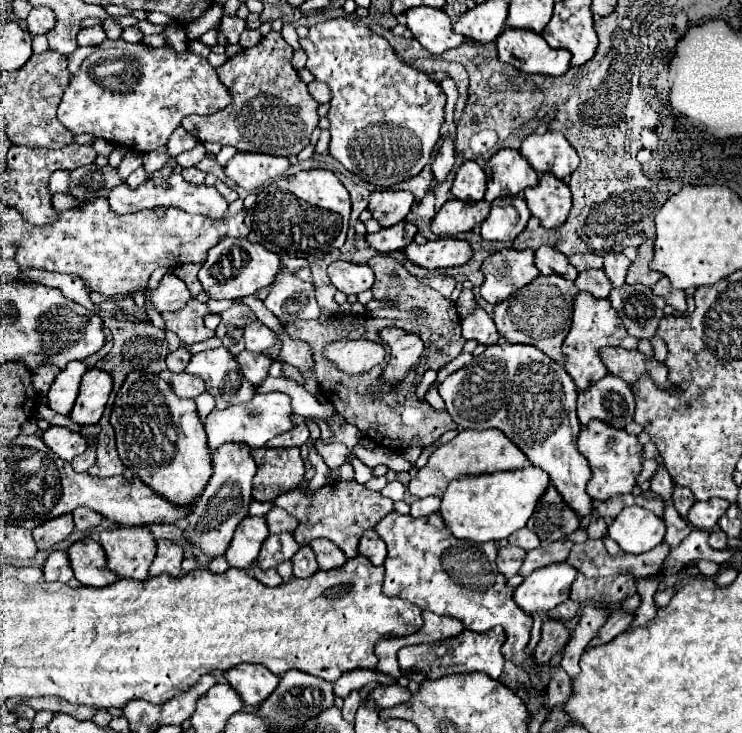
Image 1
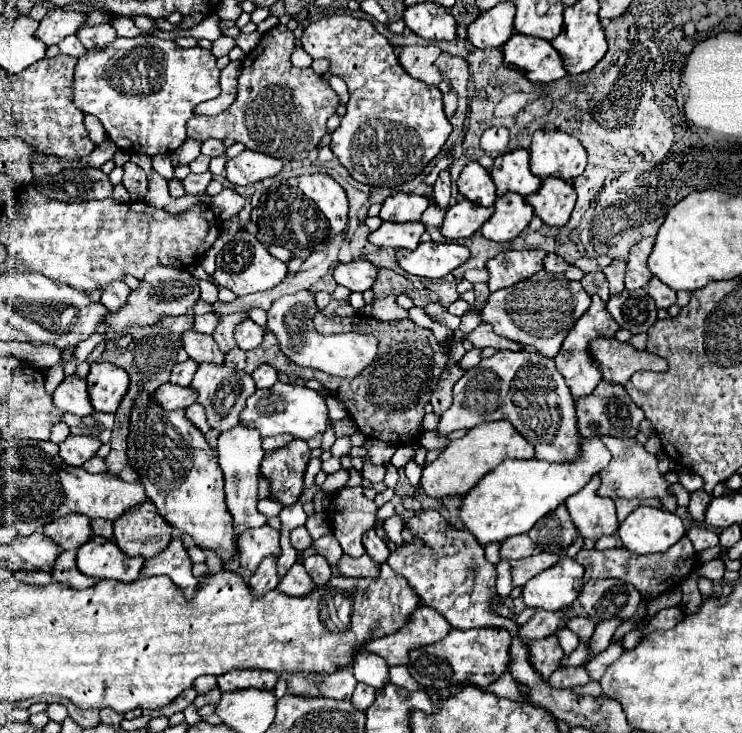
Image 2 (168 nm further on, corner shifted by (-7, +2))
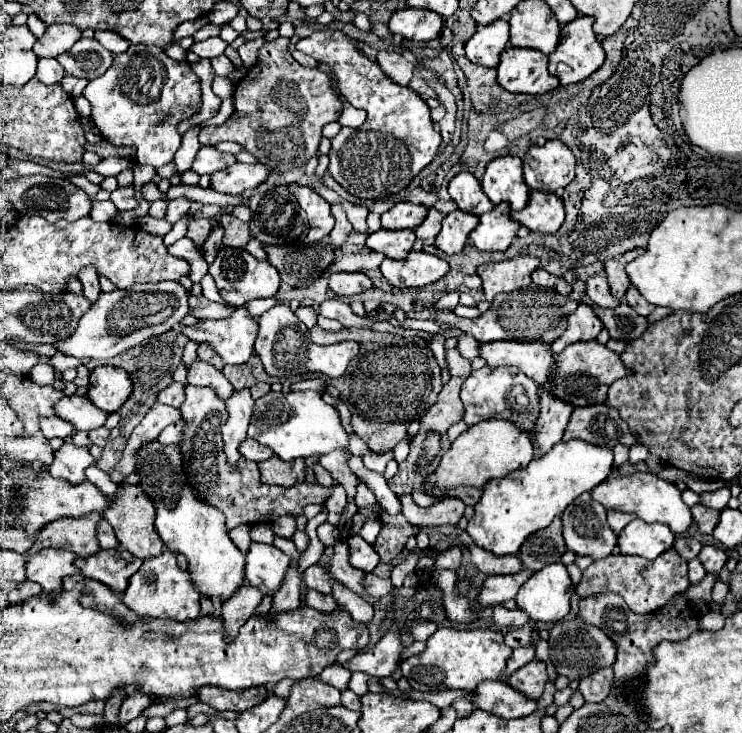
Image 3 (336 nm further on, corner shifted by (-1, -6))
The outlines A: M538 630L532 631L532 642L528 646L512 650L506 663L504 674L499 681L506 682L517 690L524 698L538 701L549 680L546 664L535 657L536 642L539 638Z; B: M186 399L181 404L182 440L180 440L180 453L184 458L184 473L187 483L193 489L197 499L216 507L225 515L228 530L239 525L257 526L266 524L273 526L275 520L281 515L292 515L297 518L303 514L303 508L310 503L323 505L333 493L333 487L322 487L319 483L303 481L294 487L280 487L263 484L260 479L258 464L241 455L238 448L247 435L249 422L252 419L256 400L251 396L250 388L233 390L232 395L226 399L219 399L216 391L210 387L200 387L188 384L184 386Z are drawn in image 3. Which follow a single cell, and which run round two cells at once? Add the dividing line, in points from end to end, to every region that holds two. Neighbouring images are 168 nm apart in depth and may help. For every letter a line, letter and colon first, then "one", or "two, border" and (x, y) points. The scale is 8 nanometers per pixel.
A: two, border (535, 658), (521, 666), (506, 681)
B: two, border (225, 400), (227, 417), (219, 427), (222, 450), (231, 464), (241, 455)

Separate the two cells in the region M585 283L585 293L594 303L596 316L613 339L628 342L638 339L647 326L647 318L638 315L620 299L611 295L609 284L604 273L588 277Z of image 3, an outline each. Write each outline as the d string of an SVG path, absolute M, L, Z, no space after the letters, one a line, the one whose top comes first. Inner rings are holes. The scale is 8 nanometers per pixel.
M604 273L588 277L584 283L585 293L594 303L594 307L598 306L606 309L613 309L619 307L621 302L623 302L611 295L609 284Z
M624 302L613 309L596 306L595 312L609 332L610 337L624 342L638 339L650 325L646 317L638 315L637 311Z

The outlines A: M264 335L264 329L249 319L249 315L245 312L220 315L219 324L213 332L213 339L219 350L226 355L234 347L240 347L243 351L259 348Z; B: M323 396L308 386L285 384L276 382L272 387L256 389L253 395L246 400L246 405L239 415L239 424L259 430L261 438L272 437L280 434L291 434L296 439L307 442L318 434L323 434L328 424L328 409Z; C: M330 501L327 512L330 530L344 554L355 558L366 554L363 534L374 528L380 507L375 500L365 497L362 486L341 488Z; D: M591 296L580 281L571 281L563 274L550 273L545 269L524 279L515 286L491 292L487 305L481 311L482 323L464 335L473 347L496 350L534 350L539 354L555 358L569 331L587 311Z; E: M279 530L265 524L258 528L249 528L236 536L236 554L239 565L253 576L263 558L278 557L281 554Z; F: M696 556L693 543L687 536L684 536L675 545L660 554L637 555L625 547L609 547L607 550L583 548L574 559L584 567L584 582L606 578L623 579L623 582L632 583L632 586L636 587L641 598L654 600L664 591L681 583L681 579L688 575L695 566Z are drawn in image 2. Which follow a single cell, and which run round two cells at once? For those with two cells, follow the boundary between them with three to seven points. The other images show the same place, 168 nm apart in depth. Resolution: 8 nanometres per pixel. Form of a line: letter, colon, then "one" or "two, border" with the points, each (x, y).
A: two, border (248, 318), (245, 317), (234, 328), (233, 336), (236, 346)
B: one
C: one
D: two, border (482, 322), (487, 322), (497, 334), (515, 340), (523, 348)
E: one
F: one

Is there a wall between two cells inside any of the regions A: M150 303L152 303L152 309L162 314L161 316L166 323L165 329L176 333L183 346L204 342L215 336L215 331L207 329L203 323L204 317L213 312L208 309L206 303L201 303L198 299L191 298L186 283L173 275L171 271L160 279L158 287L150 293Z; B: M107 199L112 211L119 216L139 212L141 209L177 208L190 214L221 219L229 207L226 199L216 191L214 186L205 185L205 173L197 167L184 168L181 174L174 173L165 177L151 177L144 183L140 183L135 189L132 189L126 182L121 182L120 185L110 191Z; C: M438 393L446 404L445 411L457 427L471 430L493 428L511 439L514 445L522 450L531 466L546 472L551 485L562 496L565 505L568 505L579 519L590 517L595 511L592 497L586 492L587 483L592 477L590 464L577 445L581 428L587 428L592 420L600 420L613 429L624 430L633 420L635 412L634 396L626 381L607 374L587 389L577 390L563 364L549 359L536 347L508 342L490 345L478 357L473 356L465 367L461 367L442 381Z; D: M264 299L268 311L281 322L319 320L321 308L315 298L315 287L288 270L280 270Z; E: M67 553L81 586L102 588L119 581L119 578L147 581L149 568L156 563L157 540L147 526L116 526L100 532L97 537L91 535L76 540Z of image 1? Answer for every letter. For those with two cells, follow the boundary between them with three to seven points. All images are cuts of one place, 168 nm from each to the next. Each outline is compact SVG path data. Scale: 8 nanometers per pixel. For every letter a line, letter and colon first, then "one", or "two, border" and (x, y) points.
A: two, border (191, 300), (178, 310), (161, 313)
B: two, border (181, 173), (181, 176), (186, 181), (204, 185)
C: two, border (578, 390), (576, 396), (576, 415), (581, 427)
D: one
E: two, border (97, 536), (98, 542), (105, 553), (106, 564), (119, 577)

